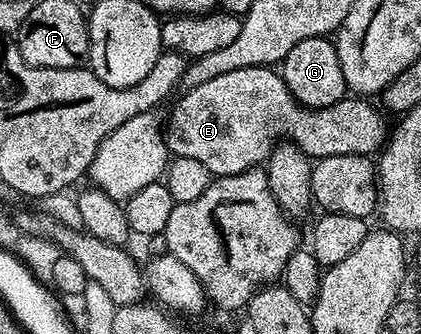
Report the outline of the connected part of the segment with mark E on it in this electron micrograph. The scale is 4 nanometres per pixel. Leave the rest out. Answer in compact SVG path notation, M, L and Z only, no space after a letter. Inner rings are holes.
M263 65L227 71L227 75L215 75L215 79L207 79L207 83L199 83L199 87L184 90L180 95L181 98L178 96L172 102L173 110L170 111L169 121L167 117L167 124L163 129L165 145L173 157L196 159L203 163L203 167L207 167L207 171L214 178L239 175L248 169L258 168L268 158L278 139L293 142L310 159L331 155L369 157L384 146L391 129L390 122L385 122L386 114L376 104L373 106L369 102L372 100L362 99L357 95L346 95L339 103L331 103L331 107L312 109L310 105L301 105L285 86L280 72L276 68Z

